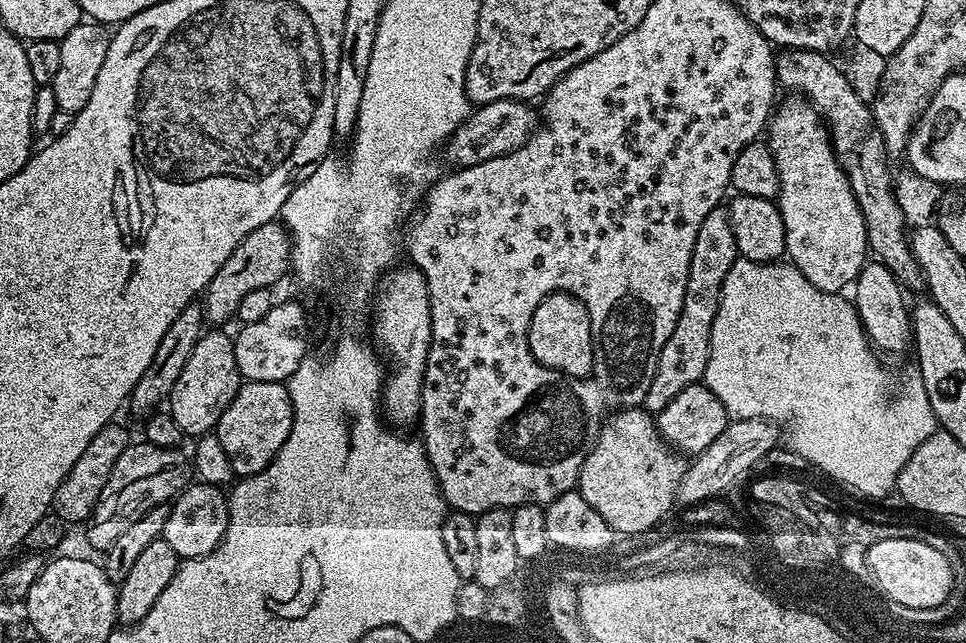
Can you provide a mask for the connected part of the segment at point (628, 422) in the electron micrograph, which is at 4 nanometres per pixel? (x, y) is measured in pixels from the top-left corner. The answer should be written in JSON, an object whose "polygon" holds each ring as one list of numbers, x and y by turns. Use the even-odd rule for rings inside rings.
{"polygon":[[628,406,616,411,620,412,613,411,601,423,596,444,588,451,588,457,580,467,578,491,582,498,586,498,586,502,590,502,590,506,594,506,594,510,598,510,598,514,602,514,613,533,633,536,639,532,647,533,648,528,654,527,671,510,672,504,677,503,676,491,684,476,686,464,680,461,681,453,660,437,655,419,643,407]]}

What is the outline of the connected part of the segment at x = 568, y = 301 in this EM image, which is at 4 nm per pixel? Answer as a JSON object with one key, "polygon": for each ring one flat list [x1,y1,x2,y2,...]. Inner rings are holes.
{"polygon":[[553,292,539,303,528,327,532,357,549,371,558,370,574,378,588,377,595,369,589,312,579,299,567,292]]}

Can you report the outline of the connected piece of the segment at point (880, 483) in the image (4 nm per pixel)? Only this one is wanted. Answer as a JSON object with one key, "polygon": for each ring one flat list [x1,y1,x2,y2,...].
{"polygon":[[737,258,734,266,730,266,730,274,726,274,726,282,722,282,722,294,718,312,714,314,714,324,710,334,710,362,706,362,706,374,703,383,726,406,729,417,737,420,771,420,782,426,782,432,788,435,787,447,797,452,813,468,821,468,828,476,849,484,856,492,864,496,884,496,896,487,896,480,900,476,902,466,910,462,910,454,926,442,938,431,938,425,934,418,934,410,930,410,930,402,926,398,926,390,922,386,922,378,918,374,912,374,905,380,895,384,890,373,884,369,884,364,879,360,877,349,873,348,868,335,856,313,856,305,847,295,838,292,823,292,811,284,791,262,773,262,771,264,759,264,753,260]]}

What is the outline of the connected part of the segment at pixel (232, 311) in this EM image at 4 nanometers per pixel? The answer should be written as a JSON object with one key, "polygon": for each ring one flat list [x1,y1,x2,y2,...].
{"polygon":[[271,220,266,222,266,226,258,226,258,230,250,230,250,234,238,242,234,254,222,262,222,270,214,274,202,293,205,321,212,326,224,326,228,319,231,321,238,310,238,302,242,302,245,294,250,294,250,290,276,286,284,271,289,271,291,258,292,238,283,223]]}

